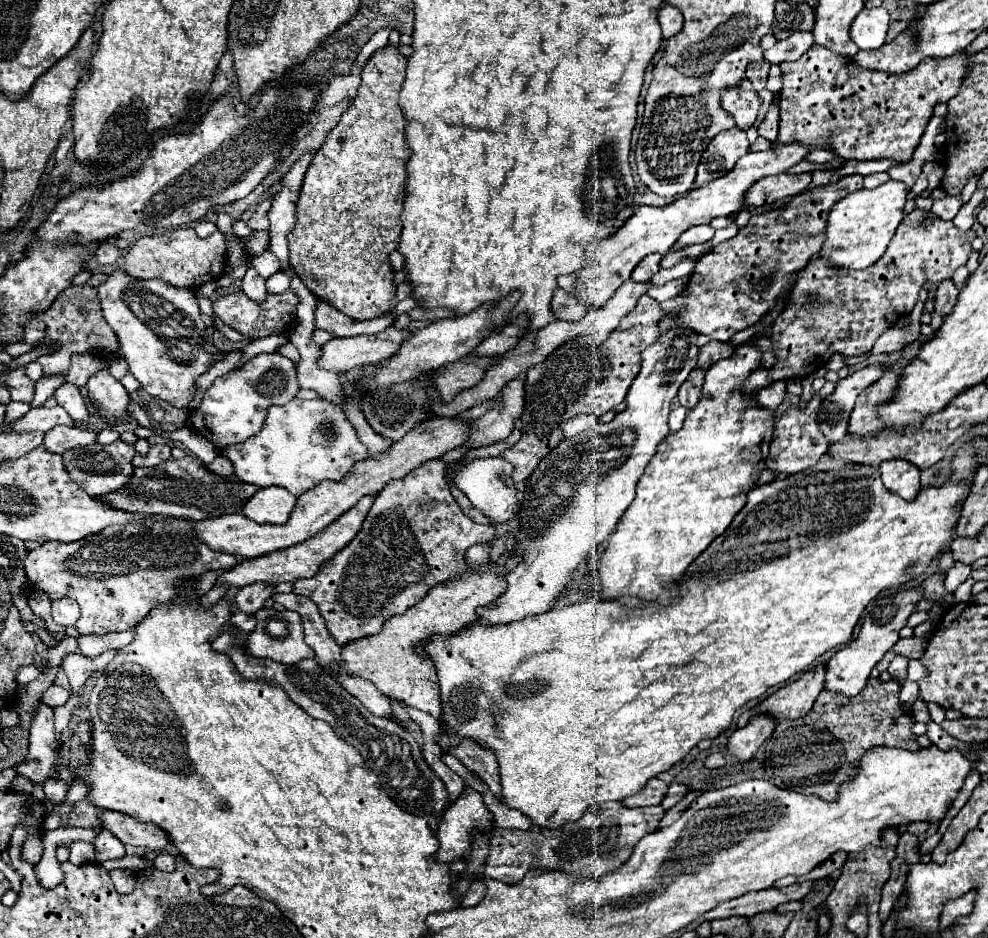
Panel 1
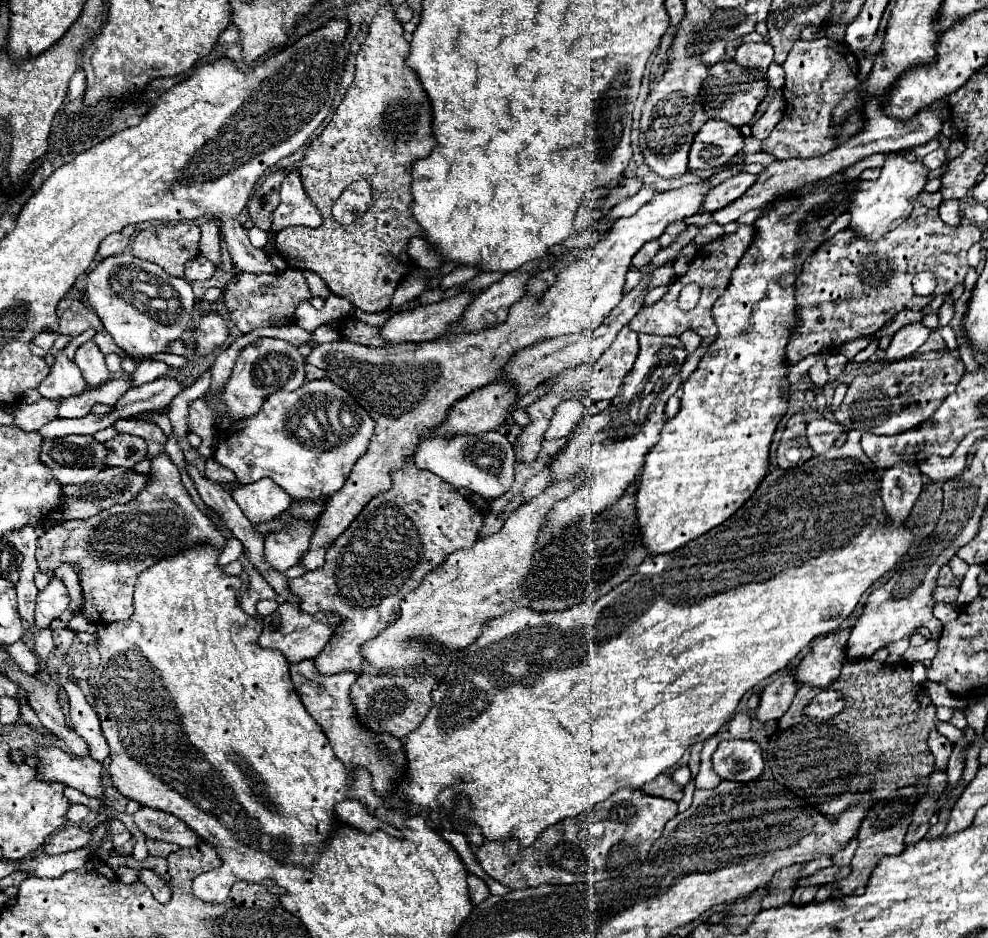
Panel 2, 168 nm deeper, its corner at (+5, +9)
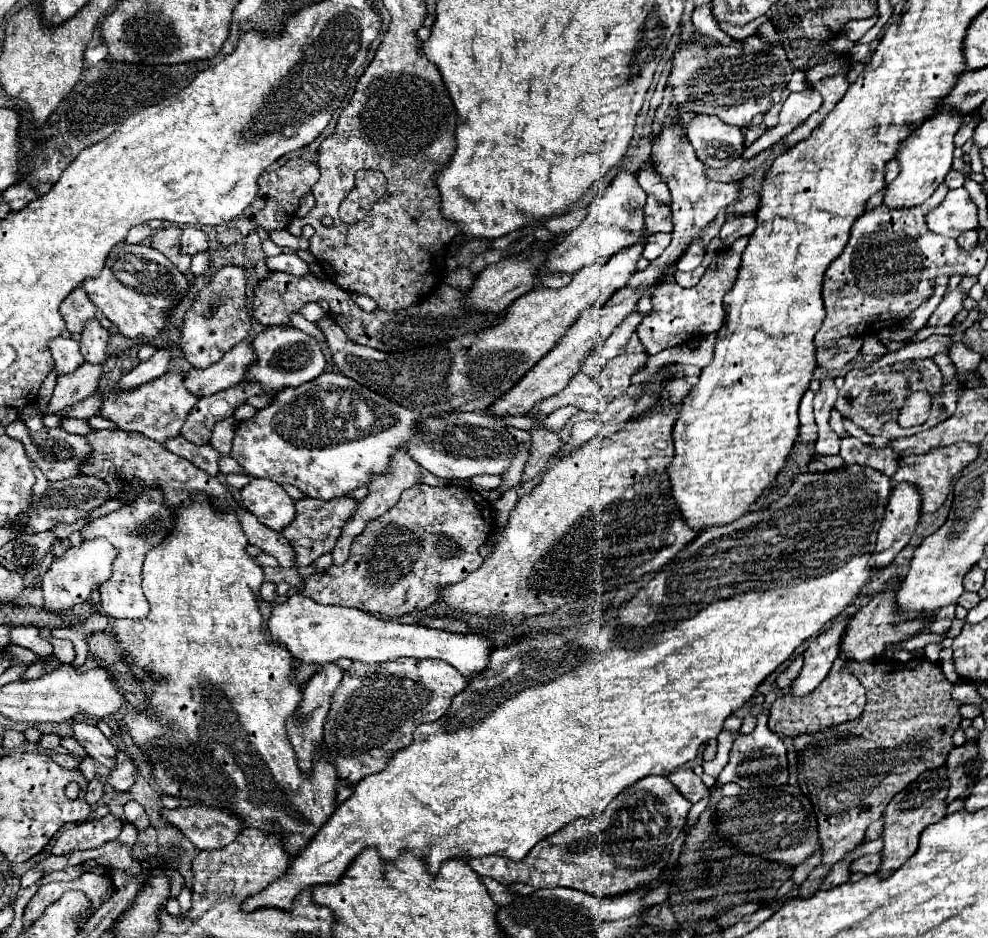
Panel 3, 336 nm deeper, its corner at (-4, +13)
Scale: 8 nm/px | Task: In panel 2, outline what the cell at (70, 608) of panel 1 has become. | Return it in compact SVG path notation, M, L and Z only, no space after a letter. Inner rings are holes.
M51 578L49 584L39 592L37 596L37 606L35 606L35 626L45 630L49 628L49 624L59 618L65 608L69 606L69 594L67 588L63 584L63 580L59 578Z

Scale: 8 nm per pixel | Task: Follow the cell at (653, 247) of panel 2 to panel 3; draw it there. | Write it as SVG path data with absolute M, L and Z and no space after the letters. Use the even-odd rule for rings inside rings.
M662 232L652 234L652 236L648 236L648 242L646 242L646 248L644 248L642 256L648 258L648 260L654 260L666 250L668 244L670 244L670 234L662 234Z

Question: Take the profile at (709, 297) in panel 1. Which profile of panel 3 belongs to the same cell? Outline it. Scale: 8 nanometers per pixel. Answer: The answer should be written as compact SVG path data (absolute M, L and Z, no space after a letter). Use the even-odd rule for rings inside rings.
M718 250L696 286L682 288L678 284L670 284L670 286L662 286L662 290L656 290L652 294L652 312L646 314L640 326L636 328L636 334L644 344L646 352L658 354L676 344L684 344L690 338L700 338L718 332L726 314L722 306L722 298L734 286L738 266L740 266L740 256L736 252Z

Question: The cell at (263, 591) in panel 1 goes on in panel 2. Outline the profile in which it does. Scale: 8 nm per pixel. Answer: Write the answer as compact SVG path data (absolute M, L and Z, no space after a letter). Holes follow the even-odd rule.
M289 518L283 530L265 536L265 560L273 568L279 568L279 572L287 572L291 566L299 564L309 550L313 530L315 522Z

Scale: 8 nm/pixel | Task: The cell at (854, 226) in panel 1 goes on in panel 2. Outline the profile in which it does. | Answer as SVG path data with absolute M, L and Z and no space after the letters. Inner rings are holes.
M887 154L887 160L881 168L881 176L875 182L863 180L859 184L859 190L853 194L853 200L847 208L851 214L851 228L855 228L865 240L883 238L889 230L897 228L905 218L909 218L913 202L927 184L927 174L929 168L923 164L921 158L909 162L903 154Z

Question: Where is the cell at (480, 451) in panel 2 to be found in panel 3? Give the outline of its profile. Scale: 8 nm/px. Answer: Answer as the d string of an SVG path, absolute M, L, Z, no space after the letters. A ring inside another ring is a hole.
M324 372L298 388L278 392L266 408L256 412L254 418L240 422L234 432L230 456L254 478L268 478L282 486L292 484L310 498L332 500L364 486L370 474L386 472L390 454L396 448L406 448L422 468L444 480L466 480L478 474L502 476L518 452L516 442L504 432L504 426L484 412L458 412L444 418L424 418L418 412L406 410L360 386L340 372Z

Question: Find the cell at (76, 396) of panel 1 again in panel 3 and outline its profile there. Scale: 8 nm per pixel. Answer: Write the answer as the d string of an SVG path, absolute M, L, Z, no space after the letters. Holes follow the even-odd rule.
M54 338L54 342L50 342L50 352L54 356L58 376L72 374L84 362L78 342L72 338Z

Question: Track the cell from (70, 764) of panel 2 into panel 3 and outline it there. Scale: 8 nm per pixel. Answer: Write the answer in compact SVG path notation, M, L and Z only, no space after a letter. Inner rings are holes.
M120 750L116 752L116 766L110 770L106 784L110 784L116 792L126 792L134 784L134 766Z

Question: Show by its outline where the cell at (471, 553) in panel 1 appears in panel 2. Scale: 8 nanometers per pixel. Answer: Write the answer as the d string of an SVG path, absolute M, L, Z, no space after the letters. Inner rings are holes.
M491 511L487 512L484 515L484 525L480 531L480 536L491 535L493 532L497 532L499 528L501 528L504 524L504 521L499 518L499 516L495 516L495 514Z

